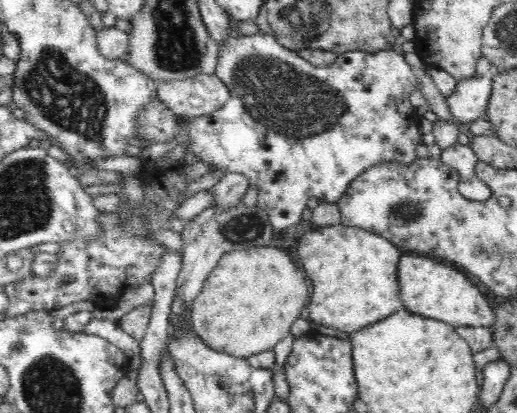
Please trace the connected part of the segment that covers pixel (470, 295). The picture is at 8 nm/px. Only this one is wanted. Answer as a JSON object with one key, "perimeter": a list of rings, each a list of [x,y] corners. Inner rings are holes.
{"perimeter":[[[402,254],[398,262],[397,279],[403,308],[412,314],[436,319],[457,326],[484,326],[492,328],[496,313],[480,290],[467,275],[452,265],[421,256]]]}

